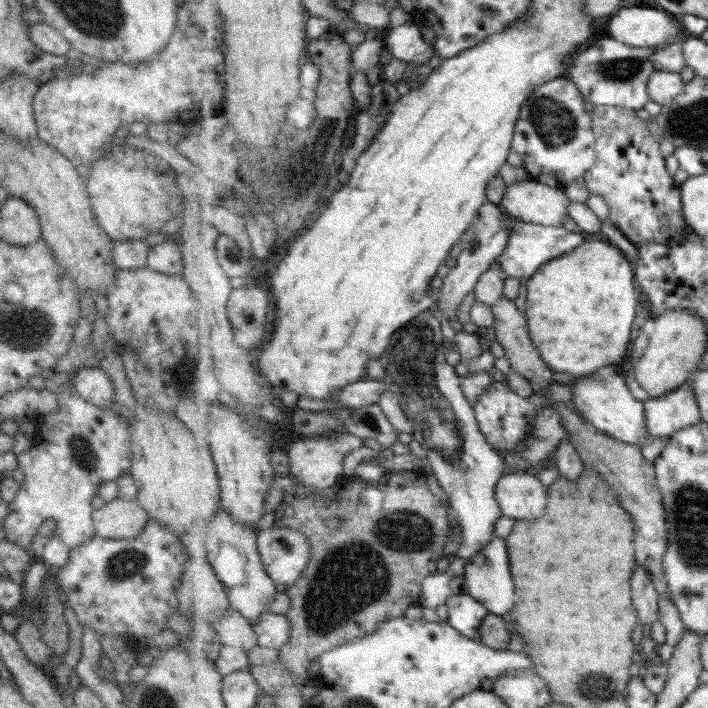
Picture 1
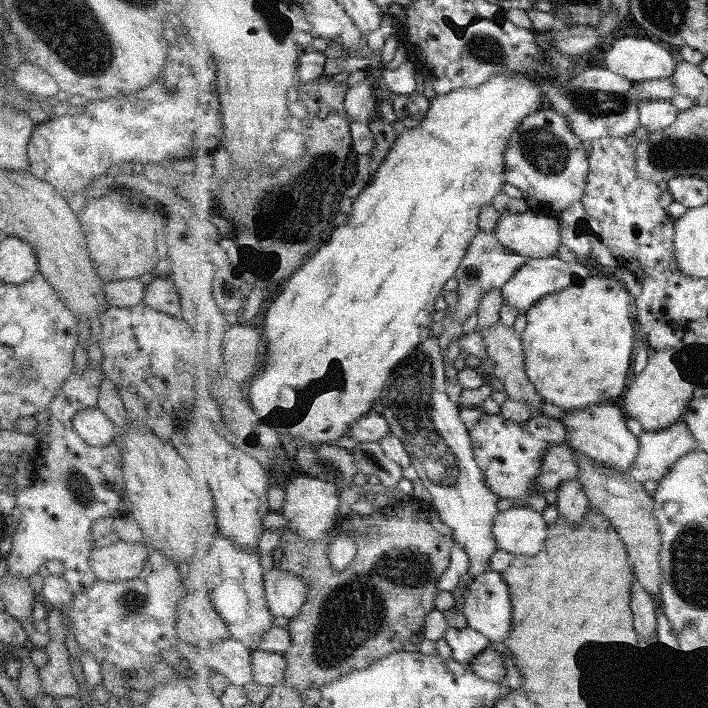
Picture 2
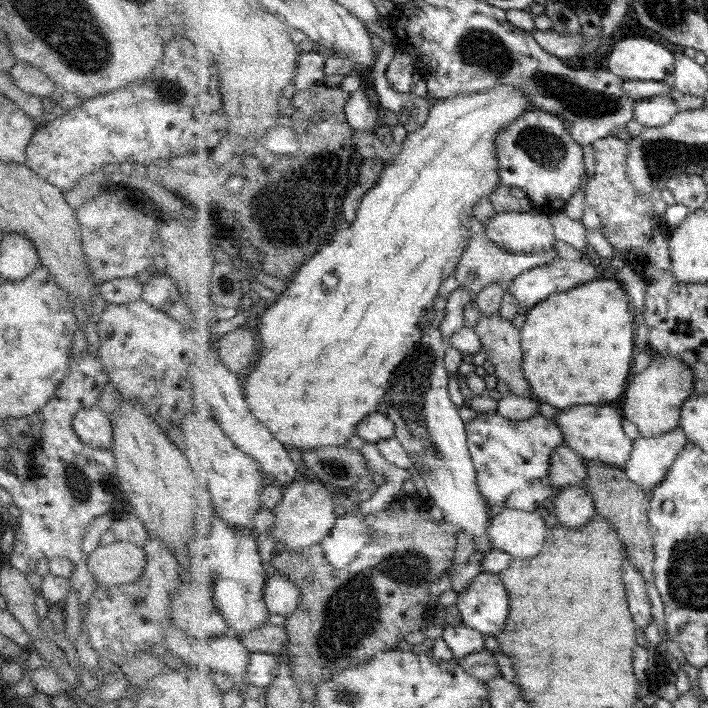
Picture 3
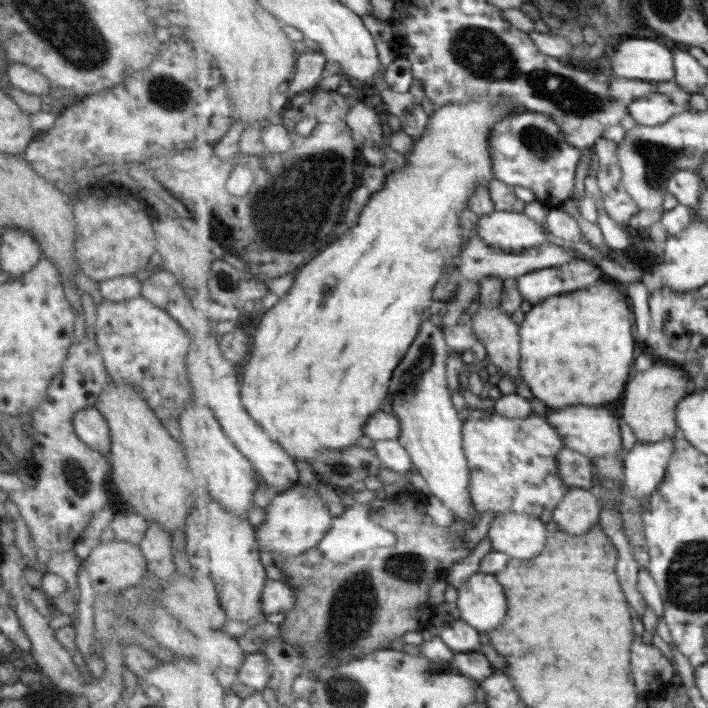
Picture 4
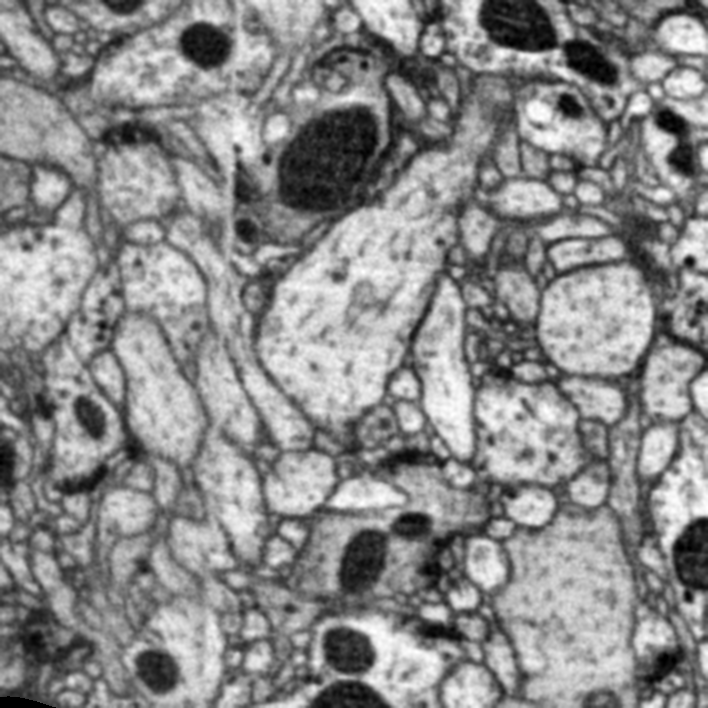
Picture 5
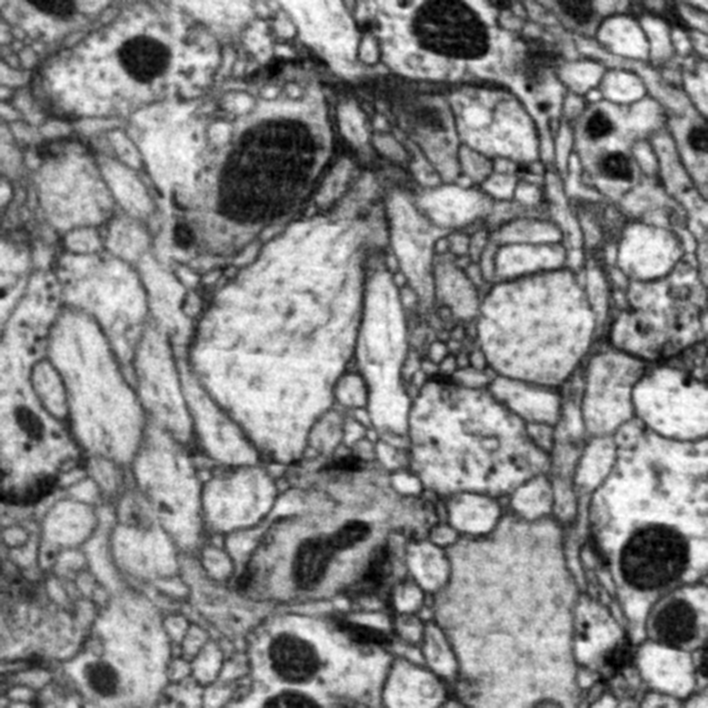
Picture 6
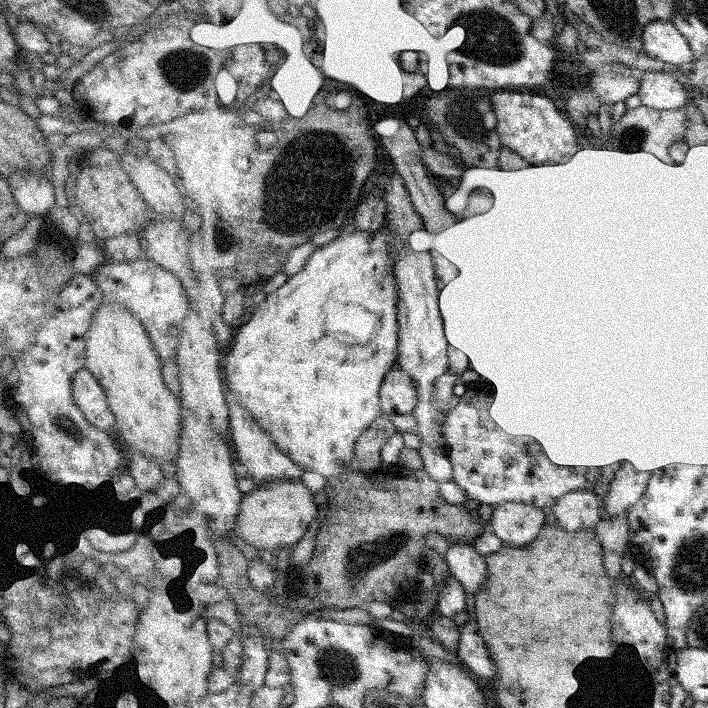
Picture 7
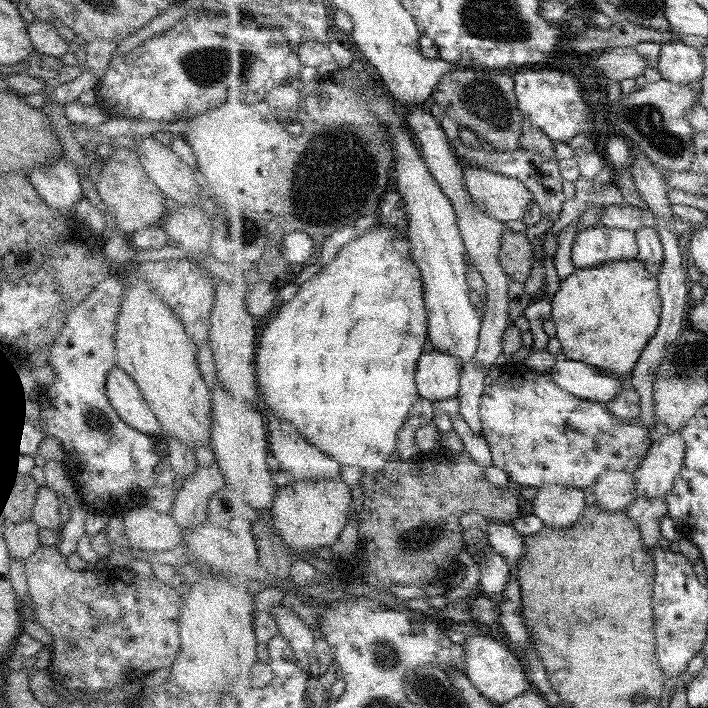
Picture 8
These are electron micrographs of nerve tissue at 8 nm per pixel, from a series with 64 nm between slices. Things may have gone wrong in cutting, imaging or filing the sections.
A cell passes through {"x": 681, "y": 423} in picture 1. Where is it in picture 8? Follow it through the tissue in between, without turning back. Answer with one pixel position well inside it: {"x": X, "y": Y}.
{"x": 656, "y": 476}

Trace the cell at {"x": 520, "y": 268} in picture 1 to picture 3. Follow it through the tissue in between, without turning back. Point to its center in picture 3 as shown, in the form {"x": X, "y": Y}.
{"x": 536, "y": 285}

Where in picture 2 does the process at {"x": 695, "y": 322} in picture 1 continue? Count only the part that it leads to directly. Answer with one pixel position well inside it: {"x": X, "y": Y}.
{"x": 660, "y": 396}

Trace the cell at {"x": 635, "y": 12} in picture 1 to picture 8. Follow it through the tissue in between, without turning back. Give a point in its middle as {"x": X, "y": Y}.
{"x": 686, "y": 17}

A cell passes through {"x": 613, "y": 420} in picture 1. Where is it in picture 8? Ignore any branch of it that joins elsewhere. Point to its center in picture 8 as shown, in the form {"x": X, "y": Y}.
{"x": 573, "y": 377}

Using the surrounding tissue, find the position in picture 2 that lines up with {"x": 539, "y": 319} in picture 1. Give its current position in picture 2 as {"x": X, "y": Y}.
{"x": 537, "y": 352}

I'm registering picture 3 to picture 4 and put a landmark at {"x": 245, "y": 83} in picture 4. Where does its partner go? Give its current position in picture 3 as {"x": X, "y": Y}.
{"x": 245, "y": 83}

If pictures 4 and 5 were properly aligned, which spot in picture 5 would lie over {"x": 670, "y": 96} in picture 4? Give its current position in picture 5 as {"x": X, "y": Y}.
{"x": 704, "y": 72}

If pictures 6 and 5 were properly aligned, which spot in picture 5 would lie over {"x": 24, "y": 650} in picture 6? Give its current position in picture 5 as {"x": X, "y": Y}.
{"x": 79, "y": 638}

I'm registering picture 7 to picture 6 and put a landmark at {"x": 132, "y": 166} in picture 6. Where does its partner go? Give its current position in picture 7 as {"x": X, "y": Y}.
{"x": 173, "y": 176}

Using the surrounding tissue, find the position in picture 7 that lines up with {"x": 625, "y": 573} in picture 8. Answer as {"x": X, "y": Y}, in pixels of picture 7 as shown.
{"x": 581, "y": 597}

